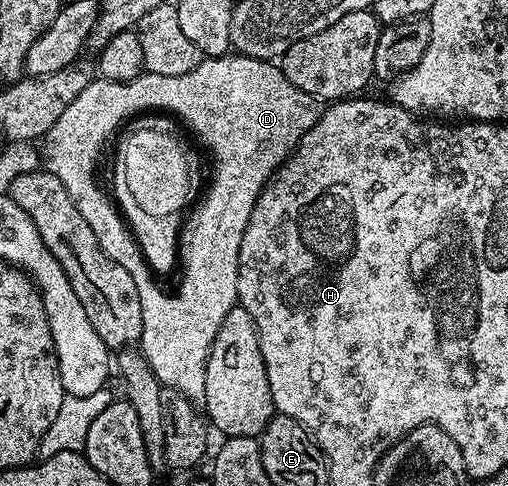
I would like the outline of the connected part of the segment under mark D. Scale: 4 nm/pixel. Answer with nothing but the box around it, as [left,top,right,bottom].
[43,52,322,404]

